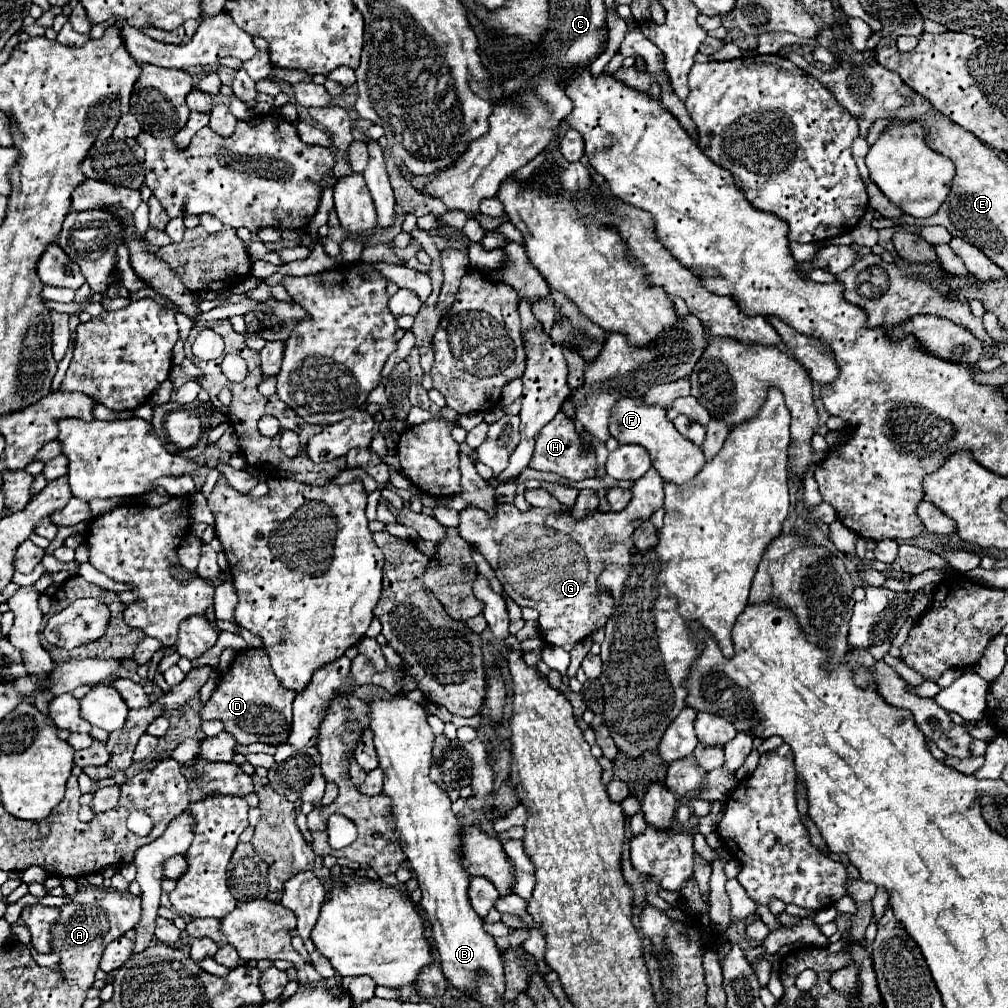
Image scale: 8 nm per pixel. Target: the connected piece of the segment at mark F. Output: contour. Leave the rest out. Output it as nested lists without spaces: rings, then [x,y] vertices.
[[[625,396],[619,398],[615,402],[615,406],[611,408],[611,416],[609,416],[609,424],[611,424],[611,436],[619,442],[619,444],[639,444],[643,446],[649,454],[651,454],[651,462],[653,468],[657,468],[657,472],[661,474],[661,478],[681,484],[681,482],[689,482],[705,464],[705,456],[699,450],[699,446],[695,446],[693,442],[689,442],[687,438],[683,438],[671,420],[667,420],[667,410],[663,406],[657,404],[645,404],[641,396]]]

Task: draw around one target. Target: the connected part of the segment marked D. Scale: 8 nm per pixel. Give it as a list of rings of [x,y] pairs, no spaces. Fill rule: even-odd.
[[[247,648],[235,654],[233,666],[221,676],[219,686],[215,688],[211,700],[203,706],[201,718],[203,720],[221,720],[225,724],[225,730],[235,738],[237,744],[249,746],[255,742],[265,744],[283,744],[289,734],[289,722],[291,722],[291,704],[295,700],[295,694],[291,690],[283,690],[279,686],[279,680],[275,678],[267,652],[261,648]],[[271,712],[279,712],[283,720],[273,720],[269,716]]]

